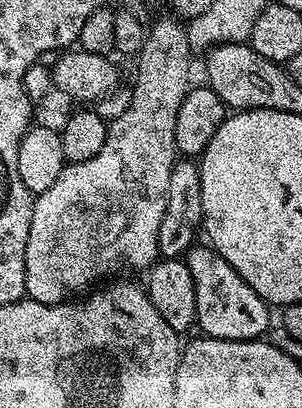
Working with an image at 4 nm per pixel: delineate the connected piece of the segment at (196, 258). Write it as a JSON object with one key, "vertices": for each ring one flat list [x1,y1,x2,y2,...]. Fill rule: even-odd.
{"vertices":[[192,246,187,249,185,259,189,274,193,274,193,286,197,290,198,327,203,327,202,335,213,340,258,340,268,331,272,323,267,301,256,292,221,258,221,254,210,246]]}

